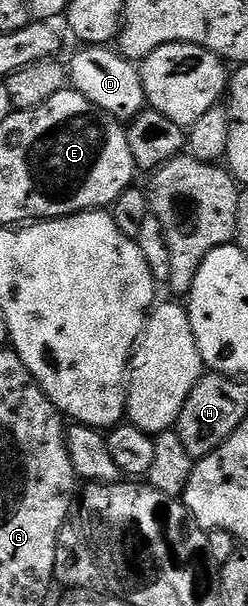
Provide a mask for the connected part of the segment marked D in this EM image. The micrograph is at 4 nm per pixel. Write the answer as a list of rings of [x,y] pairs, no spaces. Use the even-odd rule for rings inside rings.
[[[81,47],[67,68],[72,88],[82,93],[95,107],[110,113],[116,121],[128,123],[145,112],[147,102],[143,91],[141,70],[134,62],[109,47]],[[113,52],[113,53],[112,53]]]

